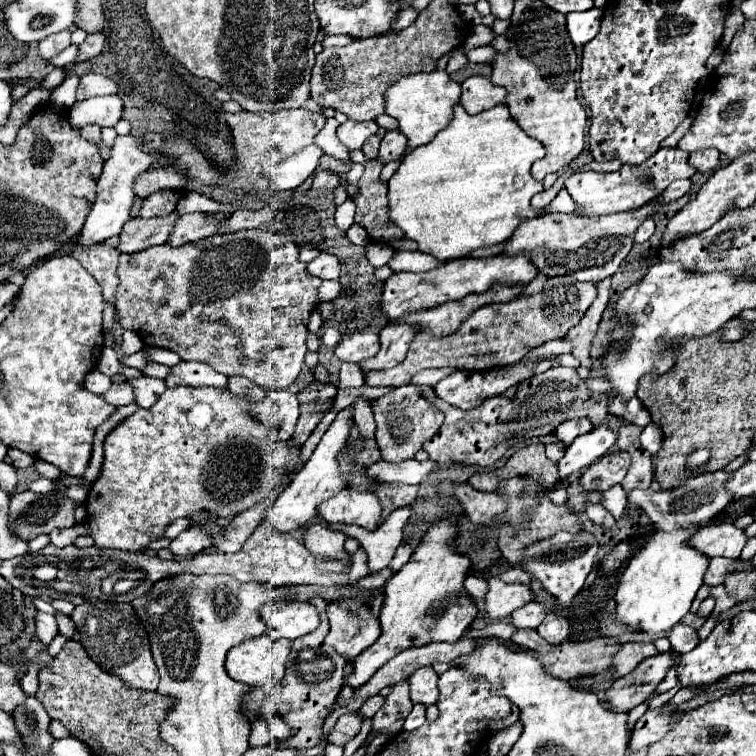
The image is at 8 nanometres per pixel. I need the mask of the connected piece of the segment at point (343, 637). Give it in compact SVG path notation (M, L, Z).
M332 600L326 608L326 616L330 620L326 644L330 644L344 660L354 660L380 636L380 622L372 614L372 608L362 600Z

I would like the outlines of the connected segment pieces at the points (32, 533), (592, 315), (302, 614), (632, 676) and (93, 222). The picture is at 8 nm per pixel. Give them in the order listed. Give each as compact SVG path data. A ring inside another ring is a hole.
M56 482L56 492L34 494L20 492L10 498L10 522L24 540L50 534L54 528L70 528L76 524L74 512L84 502L70 500L66 486Z
M610 280L598 282L598 296L596 296L596 300L590 304L590 308L588 308L586 314L582 316L580 324L578 324L576 328L572 328L572 330L564 336L566 340L570 340L570 342L574 344L572 356L576 356L584 368L592 368L590 346L592 346L594 336L596 336L596 330L598 330L598 322L600 322L600 318L602 318L602 312L606 310L606 306L608 306L608 302L610 302L610 294L612 294Z
M270 600L262 606L260 616L266 624L266 632L272 632L276 638L296 640L318 628L318 612L310 602Z
M672 652L642 660L634 672L618 678L612 688L608 688L606 698L610 702L610 710L628 712L630 708L646 702L674 664Z
M118 136L114 146L112 146L112 156L106 160L104 170L100 174L98 180L98 194L96 194L96 202L86 218L86 224L80 230L80 238L78 238L78 246L96 246L100 242L104 242L110 236L120 236L122 234L122 226L130 220L130 210L132 210L132 202L134 202L134 192L132 192L132 184L136 180L136 176L140 172L146 172L148 168L152 168L156 164L158 156L152 152L146 152L140 144L138 138L134 136Z

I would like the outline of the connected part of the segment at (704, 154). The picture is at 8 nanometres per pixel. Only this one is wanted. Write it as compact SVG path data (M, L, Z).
M704 148L690 154L690 164L698 168L698 172L712 172L720 162L720 152L716 148Z

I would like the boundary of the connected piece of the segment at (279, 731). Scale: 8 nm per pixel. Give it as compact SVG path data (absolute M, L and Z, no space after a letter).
M280 716L270 720L270 734L272 734L274 740L286 740L290 736L290 730L286 728L286 724L284 724L284 720Z

